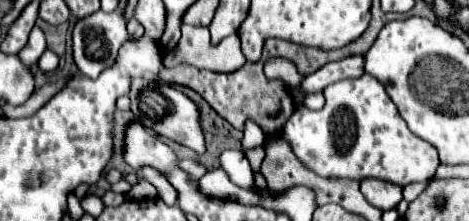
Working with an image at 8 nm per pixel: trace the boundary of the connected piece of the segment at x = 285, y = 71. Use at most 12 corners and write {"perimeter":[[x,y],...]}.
{"perimeter":[[269,58],[265,72],[281,78],[291,88],[299,86],[303,76],[287,58]]}

